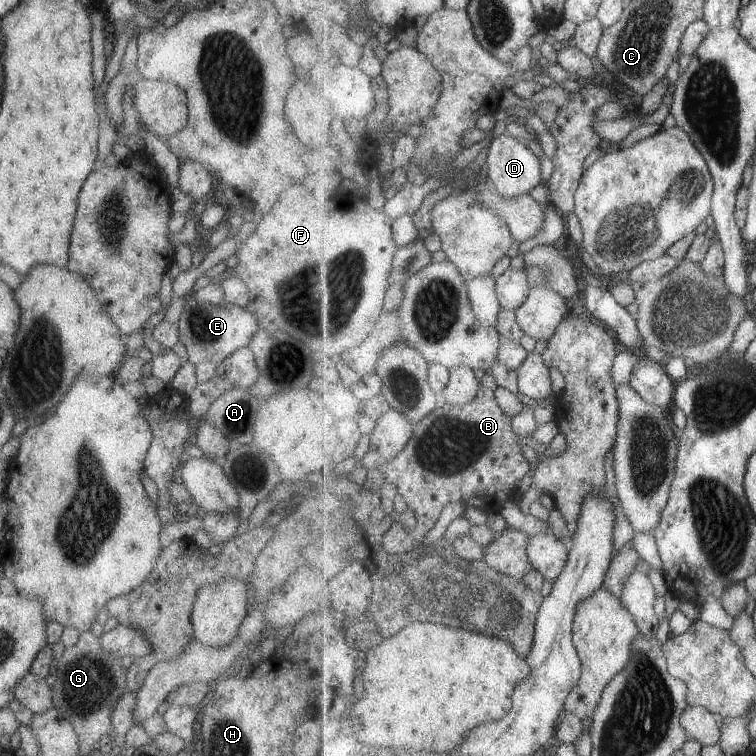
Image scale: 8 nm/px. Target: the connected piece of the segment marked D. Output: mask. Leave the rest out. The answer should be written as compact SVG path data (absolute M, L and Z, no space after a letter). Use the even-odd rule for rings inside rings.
M504 132L493 140L488 152L488 162L486 167L489 171L489 178L494 186L507 197L519 197L527 195L542 184L542 160L534 154L534 150L529 147L528 143L518 140L508 132Z

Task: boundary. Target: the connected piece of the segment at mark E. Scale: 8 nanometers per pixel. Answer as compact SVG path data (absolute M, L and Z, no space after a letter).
M188 295L179 320L179 341L186 348L189 356L188 361L193 365L204 361L218 364L228 358L235 350L248 347L251 338L258 329L257 318L249 308L225 301L221 305L213 305Z

